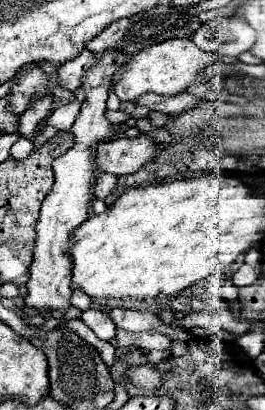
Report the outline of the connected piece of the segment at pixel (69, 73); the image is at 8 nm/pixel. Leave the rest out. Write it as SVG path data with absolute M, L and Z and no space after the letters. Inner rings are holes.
M83 49L75 59L59 65L59 85L67 91L75 91L81 85L83 73L97 63L97 55Z

